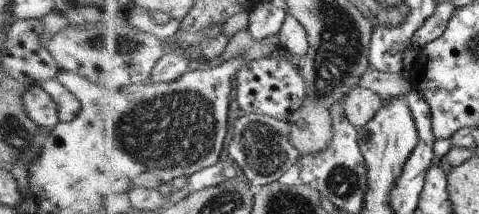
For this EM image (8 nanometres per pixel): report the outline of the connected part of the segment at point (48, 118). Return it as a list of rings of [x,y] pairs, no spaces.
[[[29,85],[22,100],[26,114],[39,127],[53,129],[59,123],[58,108],[41,86]]]

